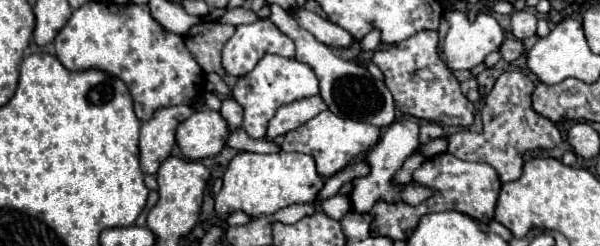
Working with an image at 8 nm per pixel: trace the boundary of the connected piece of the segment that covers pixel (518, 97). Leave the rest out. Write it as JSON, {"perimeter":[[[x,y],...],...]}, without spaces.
{"perimeter":[[[504,72],[484,100],[484,108],[482,108],[484,130],[480,134],[460,130],[446,136],[448,152],[458,156],[460,160],[488,162],[498,172],[502,182],[518,180],[522,176],[524,152],[536,148],[550,150],[558,146],[562,140],[556,124],[546,120],[544,116],[538,116],[532,110],[530,106],[532,92],[534,92],[534,82],[524,72]]]}

